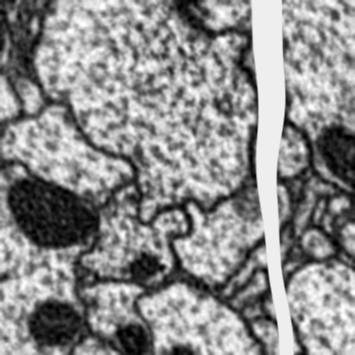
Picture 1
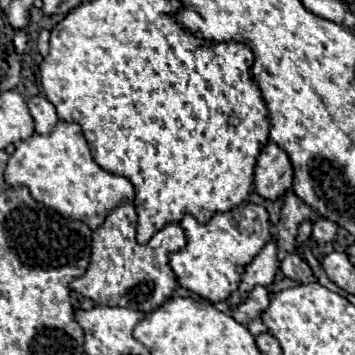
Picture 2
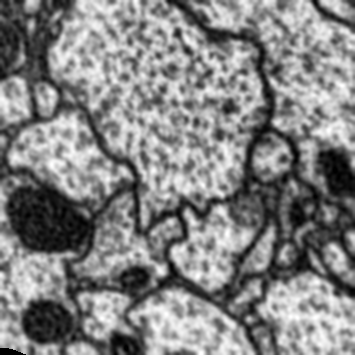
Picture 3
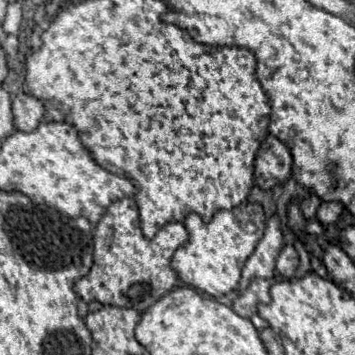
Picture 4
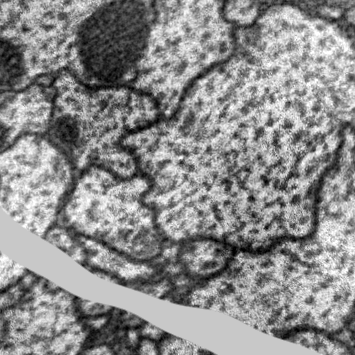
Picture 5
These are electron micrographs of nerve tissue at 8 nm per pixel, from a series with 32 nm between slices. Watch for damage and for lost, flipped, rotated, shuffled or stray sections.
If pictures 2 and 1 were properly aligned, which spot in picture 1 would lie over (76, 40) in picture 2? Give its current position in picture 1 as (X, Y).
(70, 18)

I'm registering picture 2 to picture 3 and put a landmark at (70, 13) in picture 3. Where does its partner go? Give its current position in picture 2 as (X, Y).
(58, 32)

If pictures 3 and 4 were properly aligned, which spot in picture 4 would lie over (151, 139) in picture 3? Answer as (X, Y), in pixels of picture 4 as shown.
(151, 153)

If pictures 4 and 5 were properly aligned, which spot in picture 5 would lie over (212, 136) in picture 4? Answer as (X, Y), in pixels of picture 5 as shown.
(226, 193)

